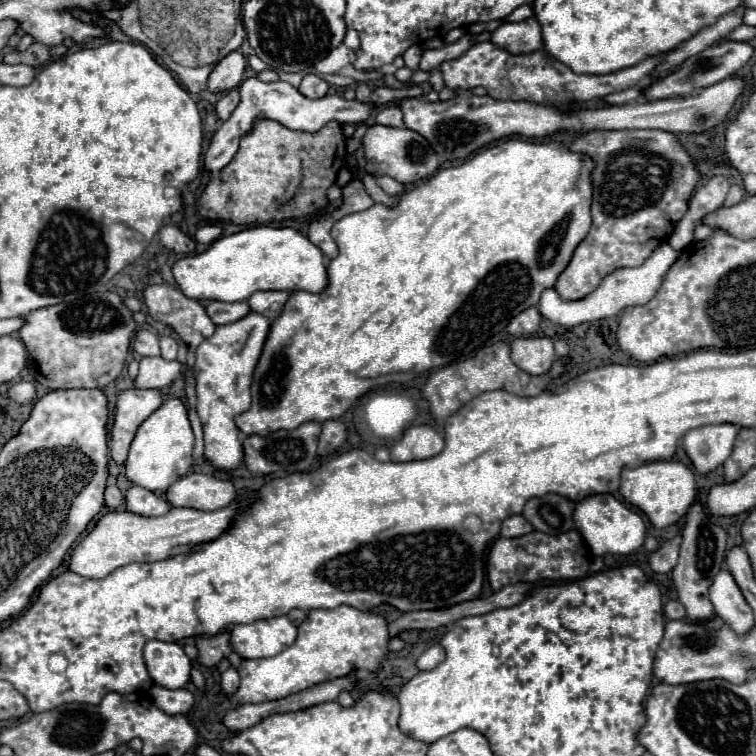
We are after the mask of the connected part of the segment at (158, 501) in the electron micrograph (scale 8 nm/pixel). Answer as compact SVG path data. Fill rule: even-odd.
M134 485L126 491L126 507L128 507L128 511L146 515L146 517L166 515L170 511L170 503L166 499L162 499L154 491L138 487L138 485Z

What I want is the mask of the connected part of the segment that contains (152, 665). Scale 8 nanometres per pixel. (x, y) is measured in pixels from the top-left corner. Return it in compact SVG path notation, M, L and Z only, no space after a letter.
M148 641L144 647L144 659L150 677L162 687L186 687L190 681L192 663L180 643Z

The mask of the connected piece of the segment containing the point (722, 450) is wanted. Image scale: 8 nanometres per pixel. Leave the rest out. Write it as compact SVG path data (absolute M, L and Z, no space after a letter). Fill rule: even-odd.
M732 423L704 425L684 435L684 451L698 473L710 473L720 467L732 453L738 427Z

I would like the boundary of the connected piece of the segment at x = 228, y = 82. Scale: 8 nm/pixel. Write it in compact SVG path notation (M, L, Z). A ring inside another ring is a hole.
M240 51L228 53L210 73L208 77L208 89L212 93L224 93L234 87L238 87L244 79L244 69L246 69L246 59Z

